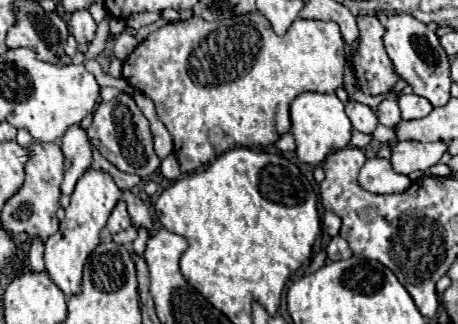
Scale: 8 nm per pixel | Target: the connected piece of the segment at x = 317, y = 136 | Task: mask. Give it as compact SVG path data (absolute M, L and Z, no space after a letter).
M302 92L290 104L290 120L292 120L292 134L296 140L296 154L302 162L320 166L322 160L350 144L352 124L344 112L344 104L338 100L336 94L318 94L318 92Z

